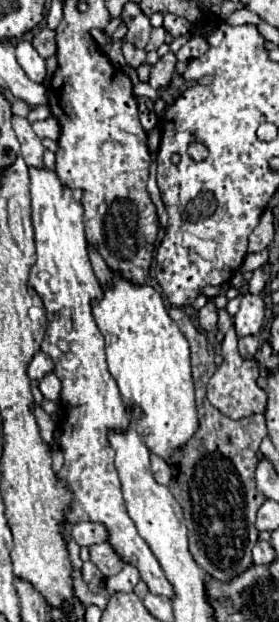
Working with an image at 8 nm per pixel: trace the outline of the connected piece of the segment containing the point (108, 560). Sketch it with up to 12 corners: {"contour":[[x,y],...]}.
{"contour":[[108,542],[90,546],[90,560],[106,578],[124,566]]}

